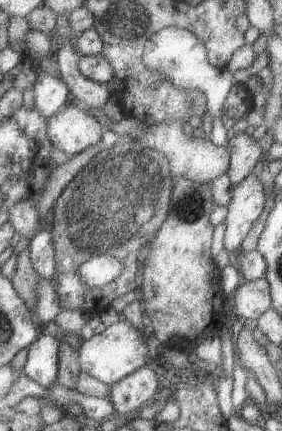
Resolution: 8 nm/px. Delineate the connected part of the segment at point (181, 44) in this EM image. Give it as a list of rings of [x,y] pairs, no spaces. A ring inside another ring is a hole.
[[[168,27],[161,33],[154,35],[148,43],[145,61],[152,70],[166,75],[177,87],[192,91],[201,91],[208,97],[208,112],[213,121],[213,132],[210,140],[220,147],[231,146],[230,131],[222,119],[227,98],[236,85],[235,73],[215,67],[209,59],[209,50],[206,43],[195,32],[183,28]]]

